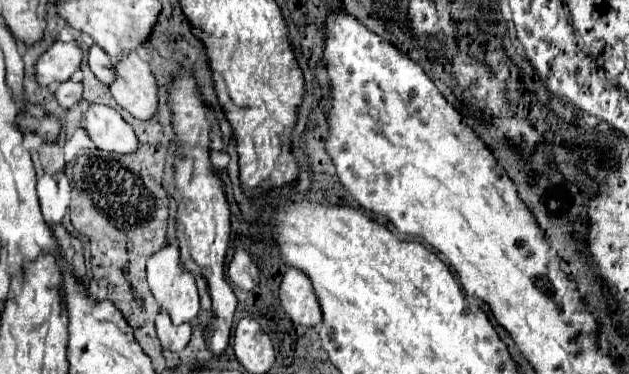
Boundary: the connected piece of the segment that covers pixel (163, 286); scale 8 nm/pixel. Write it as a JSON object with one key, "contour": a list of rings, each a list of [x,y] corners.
{"contour":[[[177,244],[163,246],[159,252],[155,252],[147,260],[147,282],[151,286],[151,292],[157,300],[157,304],[169,312],[173,324],[191,322],[197,316],[197,312],[199,312],[197,286],[195,286],[195,280],[191,280],[191,274],[179,262],[179,246]]]}

